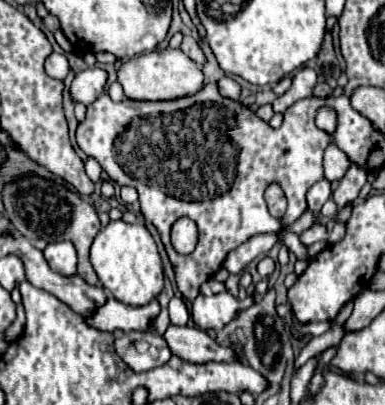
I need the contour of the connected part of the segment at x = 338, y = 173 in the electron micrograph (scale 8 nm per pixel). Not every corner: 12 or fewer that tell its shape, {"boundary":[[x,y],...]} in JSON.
{"boundary":[[329,145],[323,157],[327,181],[339,181],[349,169],[349,157]]}

